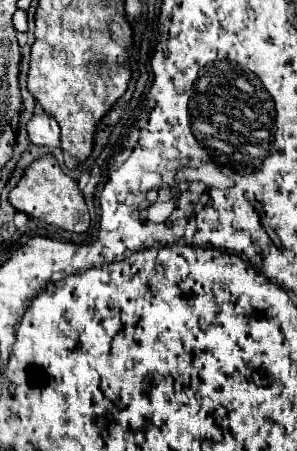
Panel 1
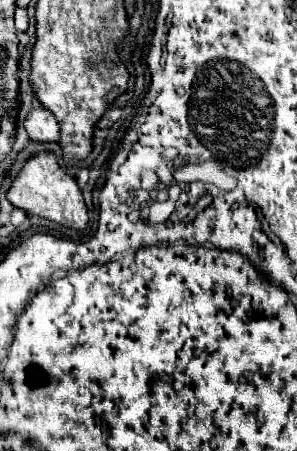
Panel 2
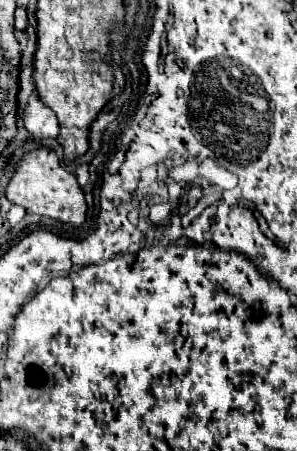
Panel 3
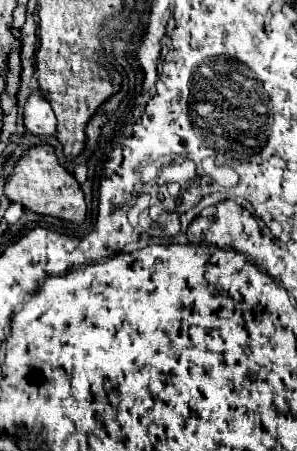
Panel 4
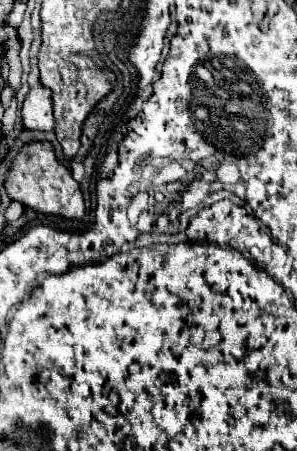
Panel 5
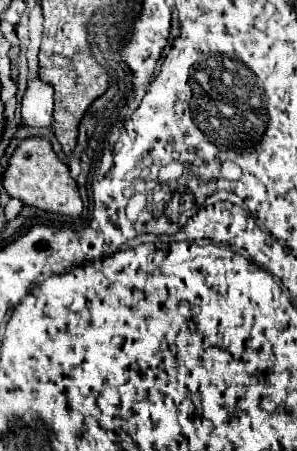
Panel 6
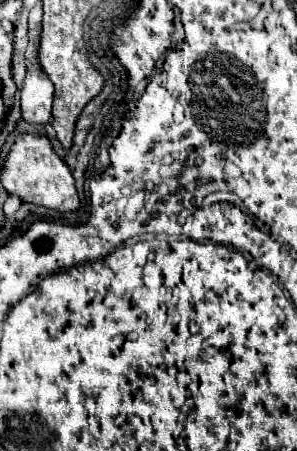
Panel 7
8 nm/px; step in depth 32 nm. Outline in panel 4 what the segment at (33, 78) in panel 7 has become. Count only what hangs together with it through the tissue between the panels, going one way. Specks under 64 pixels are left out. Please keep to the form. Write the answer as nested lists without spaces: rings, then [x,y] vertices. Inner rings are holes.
[[[32,90],[24,106],[24,126],[36,136],[56,136],[56,116],[40,90]]]

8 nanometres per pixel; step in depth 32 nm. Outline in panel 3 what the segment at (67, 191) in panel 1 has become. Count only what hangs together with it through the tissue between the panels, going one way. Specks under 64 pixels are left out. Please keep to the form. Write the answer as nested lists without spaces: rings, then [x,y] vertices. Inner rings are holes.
[[[40,148],[28,152],[20,166],[16,168],[14,178],[10,180],[6,188],[6,198],[12,204],[18,204],[26,208],[32,214],[48,216],[52,220],[70,224],[70,226],[82,226],[86,222],[86,202],[84,202],[84,192],[80,190],[76,176],[68,174],[62,166],[54,150],[50,148]]]

